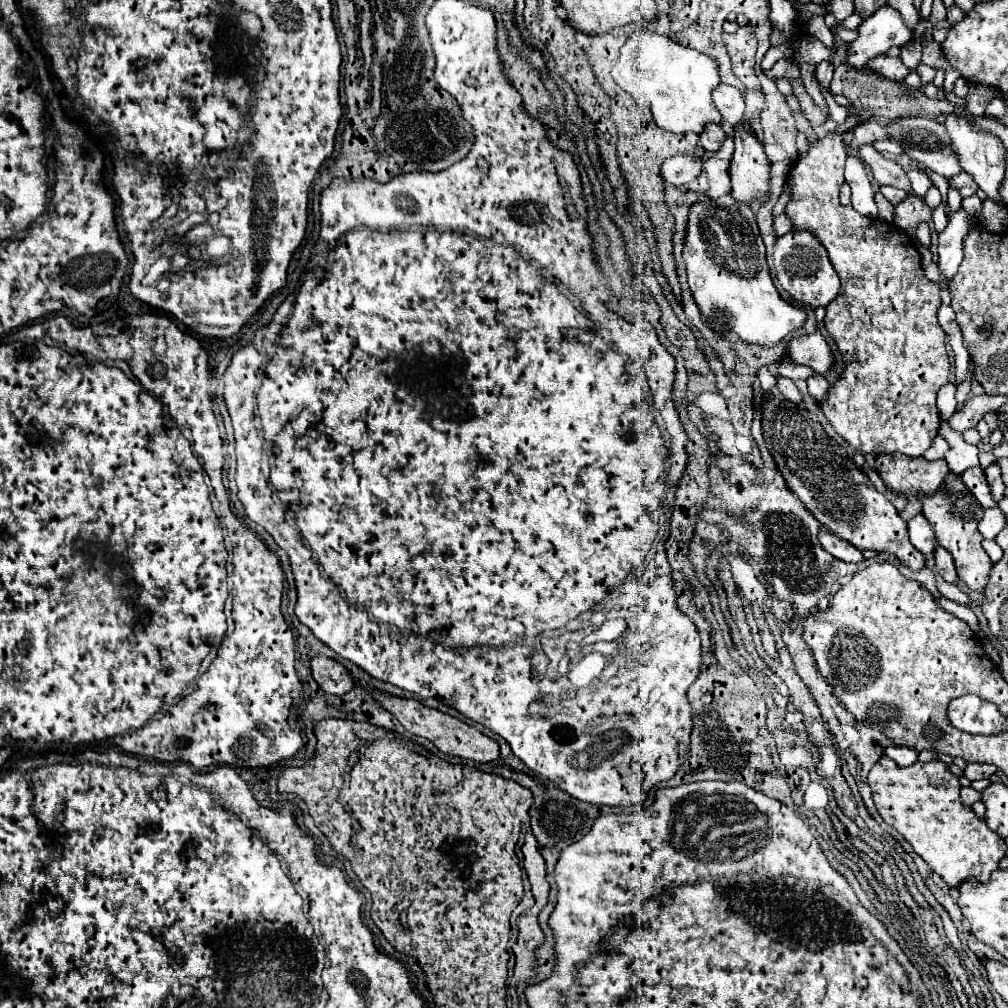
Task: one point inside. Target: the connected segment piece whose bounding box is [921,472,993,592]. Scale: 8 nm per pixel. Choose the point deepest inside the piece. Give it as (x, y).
(952, 511)

